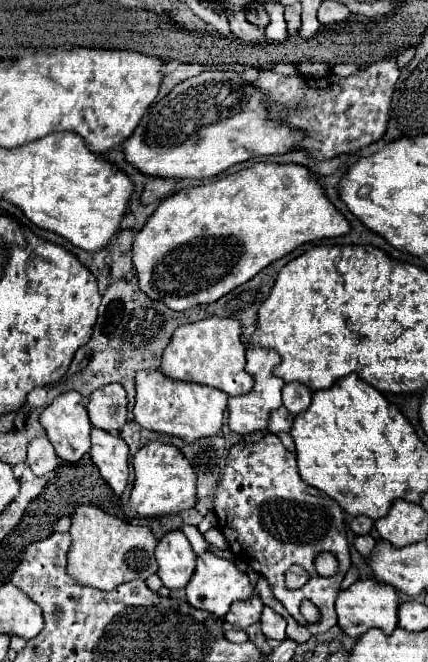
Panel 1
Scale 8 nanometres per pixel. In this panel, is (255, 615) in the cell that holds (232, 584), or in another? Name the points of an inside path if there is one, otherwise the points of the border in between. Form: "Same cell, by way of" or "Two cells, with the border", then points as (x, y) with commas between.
Two cells, with the border (223, 619), (233, 603), (246, 601), (254, 596), (260, 596)

